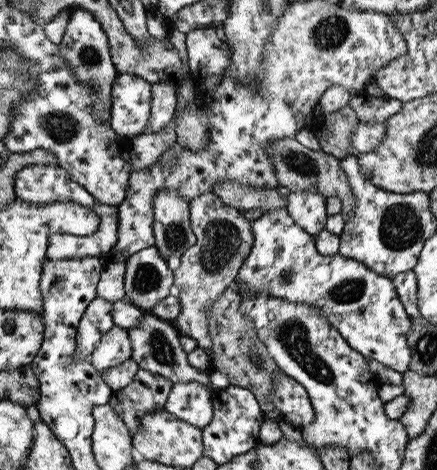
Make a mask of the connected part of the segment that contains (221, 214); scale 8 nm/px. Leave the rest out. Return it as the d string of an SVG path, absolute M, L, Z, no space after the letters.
M212 191L204 193L202 197L194 197L190 201L190 211L192 211L190 213L192 215L192 229L198 239L196 239L196 245L192 245L190 249L186 249L186 253L182 253L180 267L174 269L174 295L178 295L182 301L182 313L172 321L172 325L180 331L180 335L192 337L194 341L198 341L198 347L204 347L206 351L210 351L212 337L210 337L210 327L208 327L208 309L214 301L218 301L218 297L222 293L226 293L226 289L230 289L234 285L234 281L238 281L238 273L254 249L256 237L252 231L252 223L242 217L242 211L226 205Z

